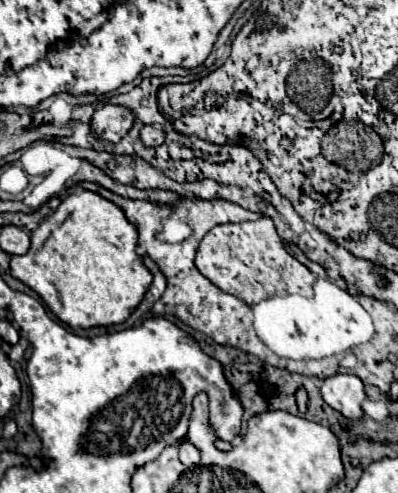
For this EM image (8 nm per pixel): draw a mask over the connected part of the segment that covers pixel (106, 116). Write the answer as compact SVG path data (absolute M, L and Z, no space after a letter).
M106 103L94 111L90 127L98 139L118 143L130 131L132 123L134 123L134 113L130 109Z

